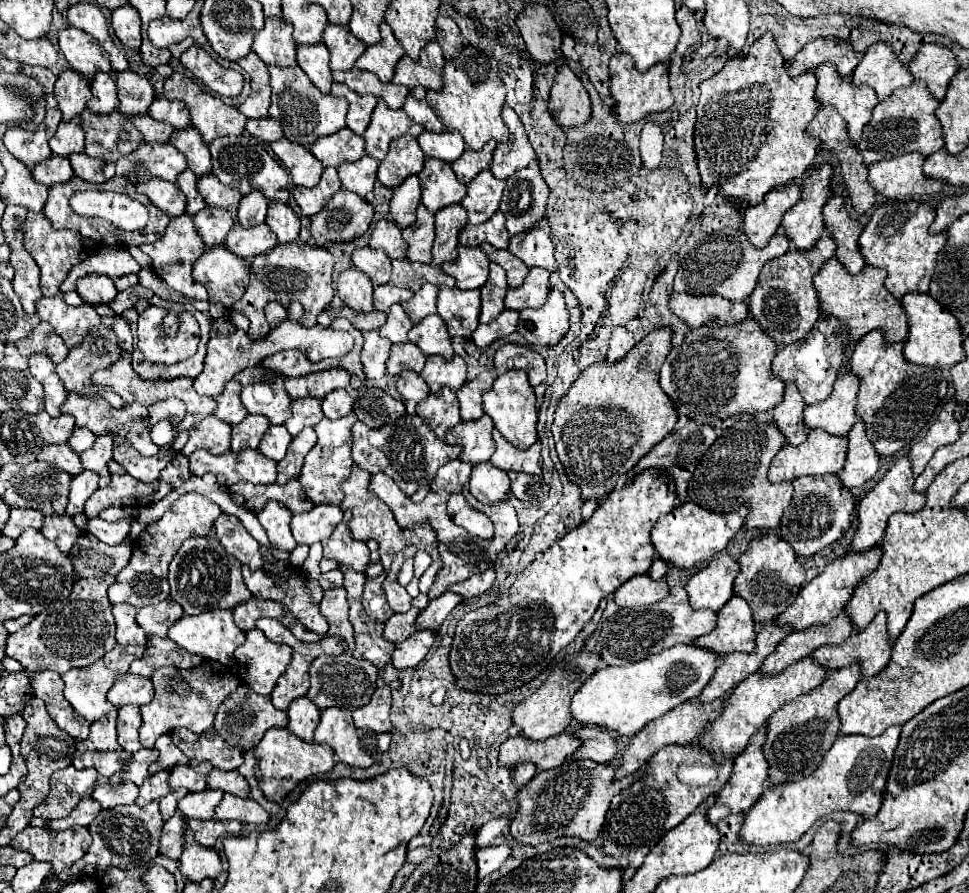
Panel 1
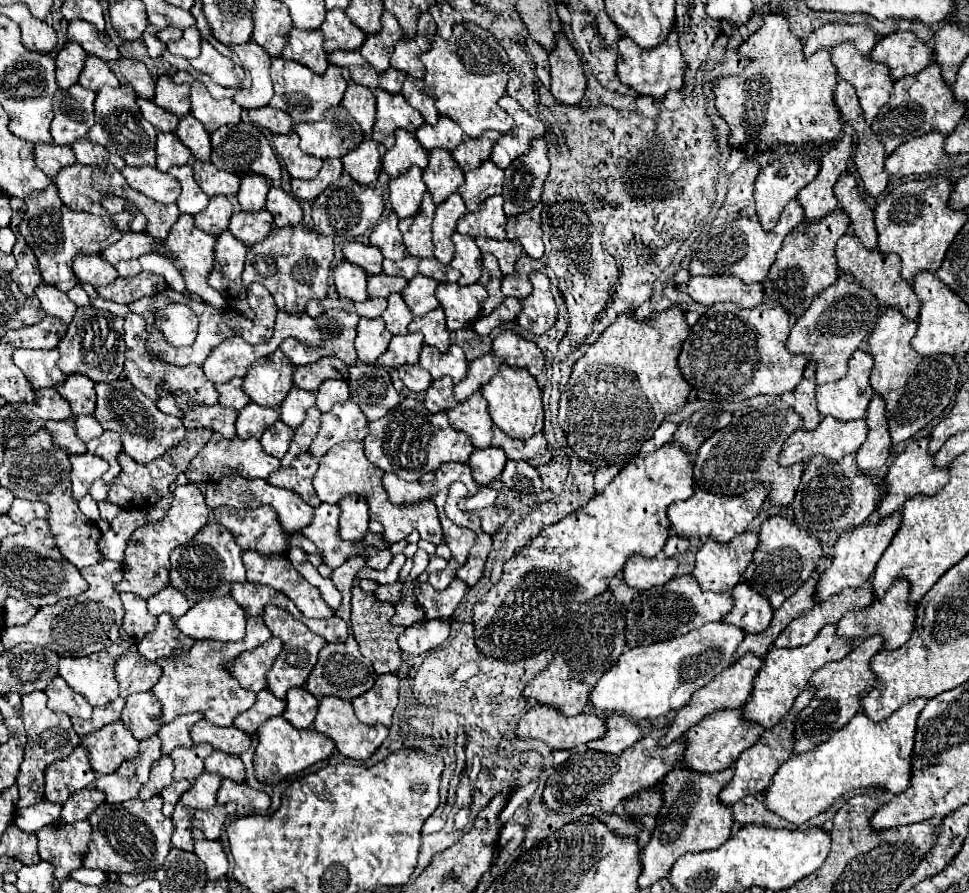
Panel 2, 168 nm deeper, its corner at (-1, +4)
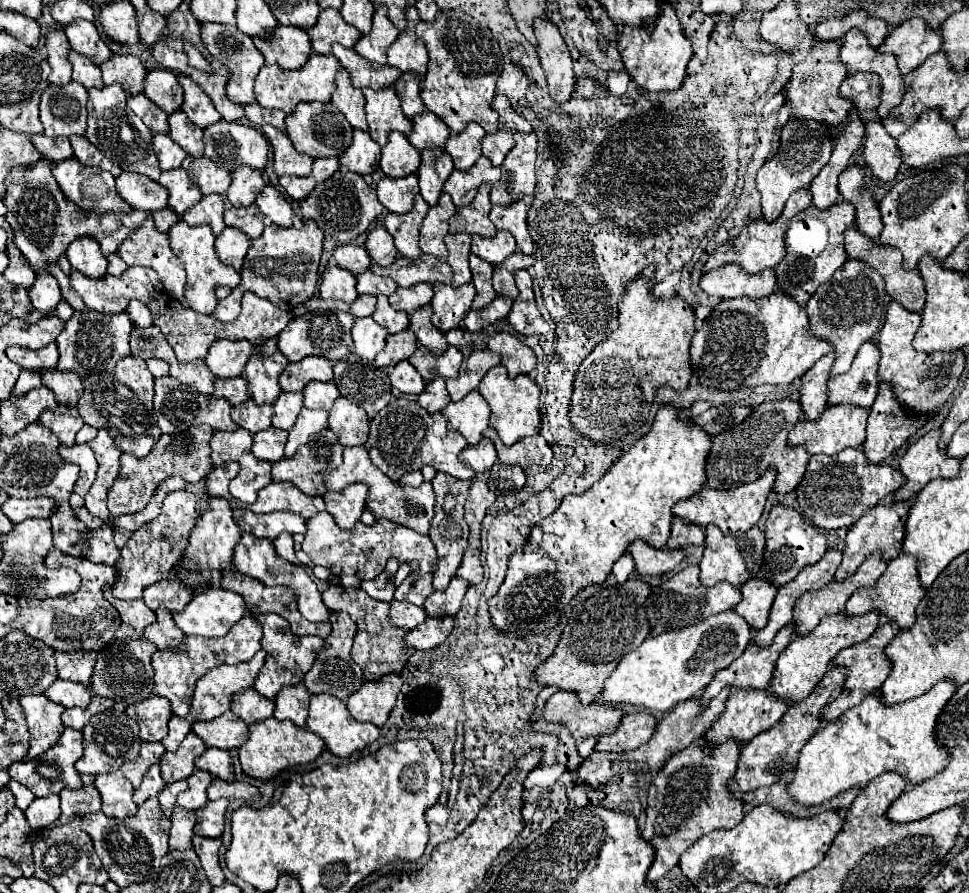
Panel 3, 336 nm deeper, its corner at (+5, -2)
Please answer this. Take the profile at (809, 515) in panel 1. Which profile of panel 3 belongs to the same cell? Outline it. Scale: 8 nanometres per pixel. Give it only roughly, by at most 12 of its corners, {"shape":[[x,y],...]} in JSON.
{"shape":[[860,449],[812,455],[796,487],[822,531],[850,527],[902,485]]}

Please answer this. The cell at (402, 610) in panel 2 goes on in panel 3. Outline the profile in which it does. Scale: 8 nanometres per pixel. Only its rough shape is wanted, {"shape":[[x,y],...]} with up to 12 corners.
{"shape":[[390,601],[390,621],[414,629],[426,619],[422,607]]}

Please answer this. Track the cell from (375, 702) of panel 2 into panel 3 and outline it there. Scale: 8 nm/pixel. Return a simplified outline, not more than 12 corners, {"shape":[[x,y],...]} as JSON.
{"shape":[[400,675],[366,681],[346,707],[356,721],[382,727]]}

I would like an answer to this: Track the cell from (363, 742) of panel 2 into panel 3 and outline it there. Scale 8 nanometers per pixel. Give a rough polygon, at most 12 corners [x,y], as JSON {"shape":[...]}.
{"shape":[[312,695],[308,729],[338,757],[380,737],[332,695]]}

